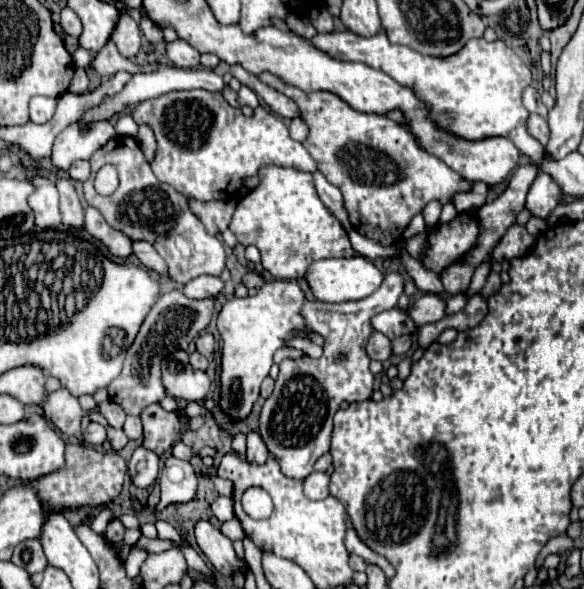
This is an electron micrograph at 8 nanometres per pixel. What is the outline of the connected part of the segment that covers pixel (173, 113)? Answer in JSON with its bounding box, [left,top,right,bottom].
[132,90,316,200]

